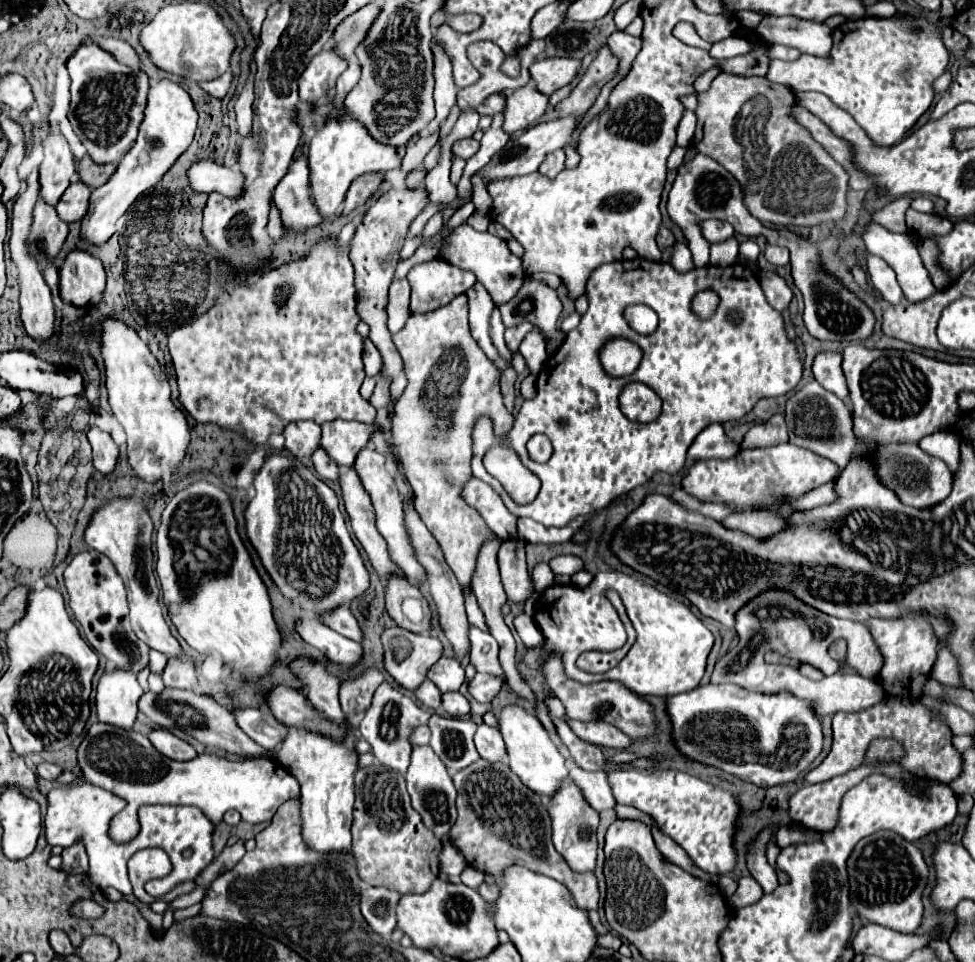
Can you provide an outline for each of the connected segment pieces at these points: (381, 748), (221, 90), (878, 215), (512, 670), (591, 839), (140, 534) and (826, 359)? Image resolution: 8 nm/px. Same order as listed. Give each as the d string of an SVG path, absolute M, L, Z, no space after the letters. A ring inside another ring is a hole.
M384 681L376 689L372 705L368 707L368 711L364 711L364 715L358 723L358 731L372 745L372 753L376 755L376 759L380 763L384 763L386 767L396 769L400 773L406 773L408 763L410 763L410 751L412 751L408 735L412 733L414 727L426 725L428 719L430 719L430 711L422 709L412 697L404 695L400 689L396 689Z
M224 73L224 75L218 77L218 79L212 79L212 81L208 81L208 83L200 83L200 87L202 87L208 95L212 95L212 97L216 97L216 99L222 99L222 97L228 93L230 83L232 83L232 73Z
M900 197L886 205L884 209L876 211L872 214L871 220L879 223L886 229L896 233L906 233L906 223L904 223L904 213L910 205L910 199L908 197Z
M490 541L490 543L484 543L482 549L480 549L480 557L478 557L478 567L476 567L476 573L472 577L472 591L478 599L478 605L480 605L480 611L484 613L484 619L486 619L486 627L490 631L490 635L498 641L500 645L500 665L506 673L506 681L508 685L520 695L520 697L526 697L526 699L534 699L534 693L532 689L524 683L524 679L520 677L520 673L516 671L516 641L508 629L508 625L504 623L504 617L502 617L502 605L506 603L506 593L502 589L502 583L500 583L500 573L498 573L498 563L496 563L496 553L498 553L498 547L500 547L500 541Z
M566 777L560 791L552 795L548 813L552 819L552 841L556 851L568 861L568 865L576 871L594 871L596 867L596 849L598 849L598 823L600 823L600 813L594 811L588 801L584 799L580 787L572 781L572 777Z
M116 497L106 501L102 507L98 507L98 511L94 511L84 531L84 543L88 545L88 549L96 549L104 553L114 563L120 577L124 579L128 591L130 625L136 637L146 645L150 645L152 649L158 649L168 655L178 655L180 643L170 633L158 601L160 589L158 589L154 563L152 563L152 549L150 549L152 531L154 531L154 523L140 497Z
M818 353L814 357L812 373L820 385L838 395L840 399L848 399L848 387L842 373L842 355L840 353Z

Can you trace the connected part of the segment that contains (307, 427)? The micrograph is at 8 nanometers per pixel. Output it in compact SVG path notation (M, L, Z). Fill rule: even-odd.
M310 421L290 423L284 429L286 449L296 459L310 459L312 453L320 447L320 425Z

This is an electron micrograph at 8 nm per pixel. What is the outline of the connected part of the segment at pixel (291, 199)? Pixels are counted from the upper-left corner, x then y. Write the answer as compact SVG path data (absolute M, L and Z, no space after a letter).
M304 155L290 165L288 175L284 175L274 189L274 205L280 211L282 225L297 233L322 222L322 217L310 200L309 175L308 161Z

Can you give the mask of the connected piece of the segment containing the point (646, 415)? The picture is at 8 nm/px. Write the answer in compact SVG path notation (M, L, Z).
M628 383L620 395L620 409L630 421L650 423L660 415L660 397L644 383Z

